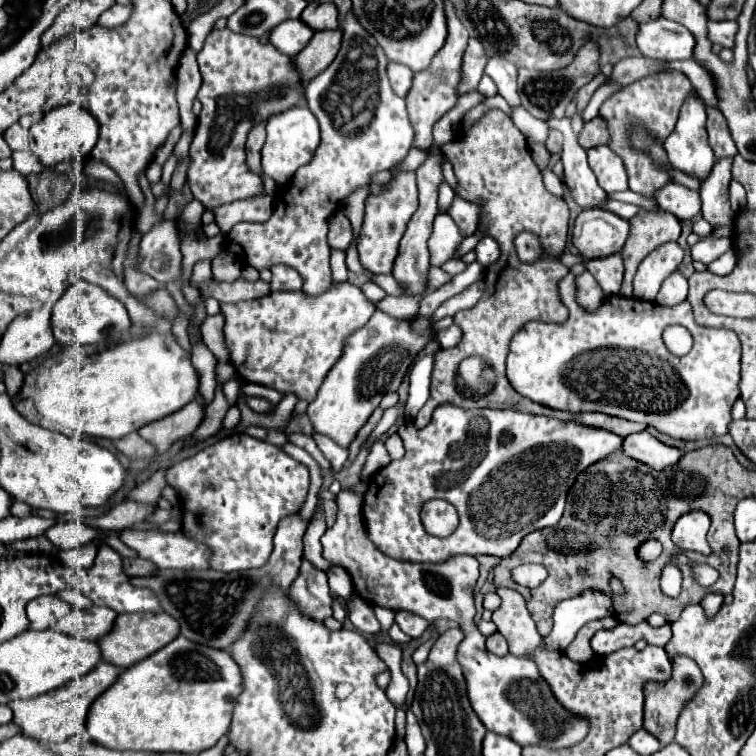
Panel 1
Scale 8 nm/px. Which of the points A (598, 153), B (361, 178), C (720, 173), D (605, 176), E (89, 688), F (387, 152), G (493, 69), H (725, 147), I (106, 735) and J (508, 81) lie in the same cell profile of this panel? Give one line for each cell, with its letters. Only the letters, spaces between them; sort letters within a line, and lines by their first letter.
A D
B F
C
E
G J
H
I

